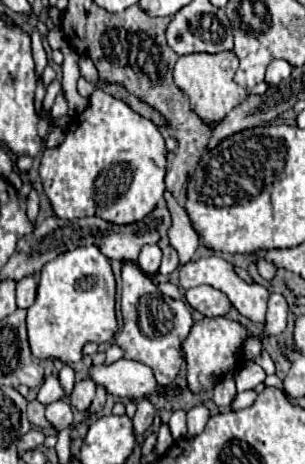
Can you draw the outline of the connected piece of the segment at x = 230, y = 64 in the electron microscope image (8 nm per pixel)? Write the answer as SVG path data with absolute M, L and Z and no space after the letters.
M221 51L219 55L191 53L191 55L179 57L179 61L173 69L173 79L175 79L177 87L183 93L187 93L187 97L191 101L191 109L203 121L221 121L235 105L239 105L247 97L247 91L233 81L237 67L239 67L239 59L233 51Z

